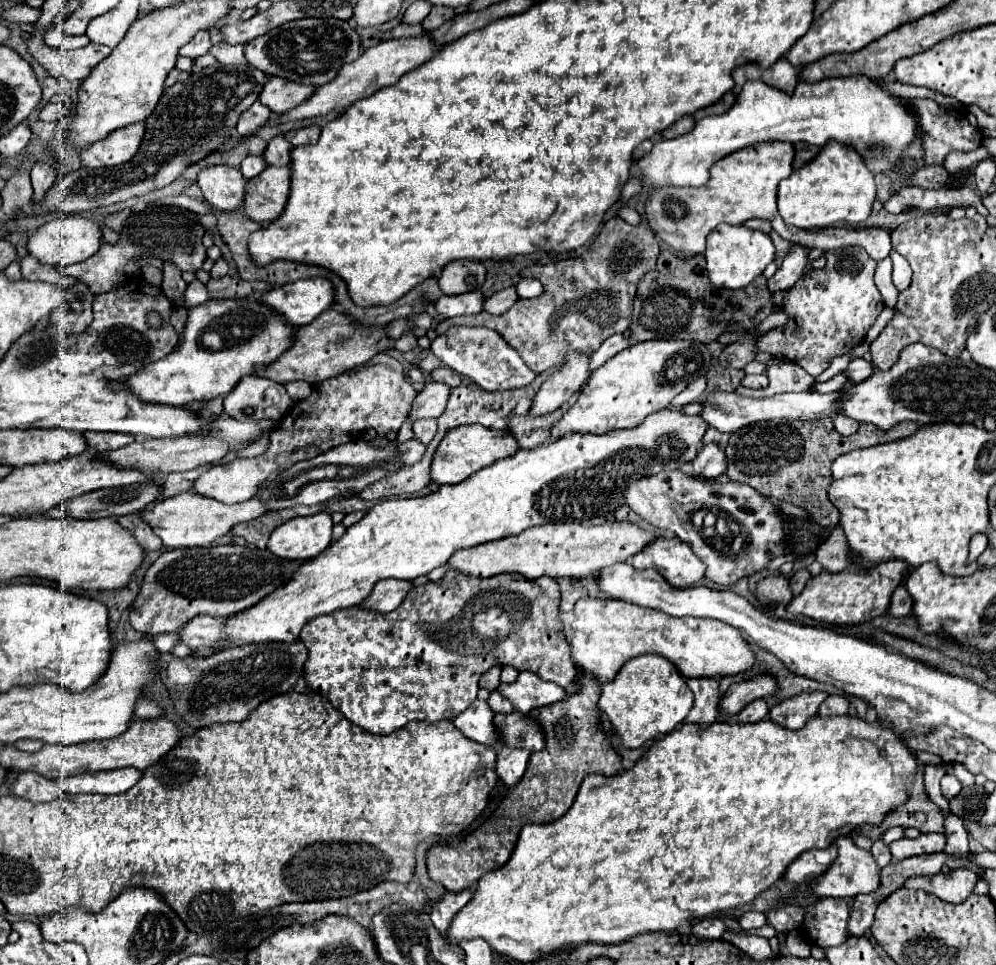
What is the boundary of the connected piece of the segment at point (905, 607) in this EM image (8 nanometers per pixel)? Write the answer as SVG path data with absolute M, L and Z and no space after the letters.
M898 586L892 594L892 604L890 604L890 614L892 616L910 616L912 614L912 600L910 594L906 592L904 586Z

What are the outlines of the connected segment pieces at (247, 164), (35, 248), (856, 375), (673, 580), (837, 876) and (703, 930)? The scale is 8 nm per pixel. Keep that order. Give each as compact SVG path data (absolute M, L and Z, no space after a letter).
M246 156L242 160L242 166L240 166L240 170L242 170L242 174L244 174L246 180L258 176L264 168L266 168L266 162L264 162L262 156Z
M62 216L62 218L46 222L28 238L28 252L34 258L38 258L42 264L70 266L94 256L100 244L102 244L102 228L96 222L84 216Z
M856 358L856 360L850 362L850 366L844 372L850 376L850 382L858 382L858 380L864 380L864 378L872 376L874 364L864 360L864 358Z
M658 536L652 544L646 544L646 548L636 552L630 564L638 570L656 568L676 588L698 584L706 570L704 562L694 556L692 548L676 536Z
M838 838L838 860L834 860L834 864L816 880L812 880L806 888L808 896L814 898L854 898L858 894L868 894L874 892L880 884L880 868L876 866L874 858L870 852L860 850L854 840L848 838Z
M708 916L706 920L698 920L692 926L692 934L698 934L702 938L720 938L724 932L726 932L726 926L716 916Z

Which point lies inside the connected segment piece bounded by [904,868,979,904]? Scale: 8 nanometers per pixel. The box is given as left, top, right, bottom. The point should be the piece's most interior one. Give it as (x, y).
(956, 886)

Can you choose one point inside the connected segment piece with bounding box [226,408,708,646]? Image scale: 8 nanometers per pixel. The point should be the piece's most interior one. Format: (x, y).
(577, 477)

